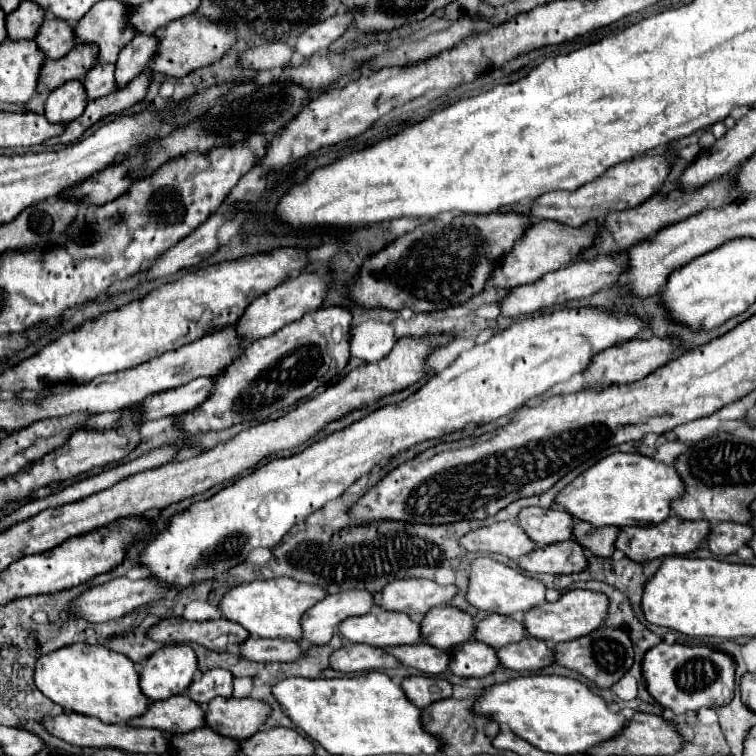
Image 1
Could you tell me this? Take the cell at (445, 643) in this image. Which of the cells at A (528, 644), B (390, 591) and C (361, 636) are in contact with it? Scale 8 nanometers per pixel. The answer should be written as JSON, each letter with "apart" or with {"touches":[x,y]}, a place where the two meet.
{"A":"apart","B":{"touches":[432,608]},"C":{"touches":[419,630]}}

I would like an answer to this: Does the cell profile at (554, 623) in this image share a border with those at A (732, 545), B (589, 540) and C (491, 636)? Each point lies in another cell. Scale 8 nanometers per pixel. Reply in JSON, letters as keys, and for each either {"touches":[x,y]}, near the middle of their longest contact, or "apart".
{"A":"apart","B":"apart","C":{"touches":[522,626]}}

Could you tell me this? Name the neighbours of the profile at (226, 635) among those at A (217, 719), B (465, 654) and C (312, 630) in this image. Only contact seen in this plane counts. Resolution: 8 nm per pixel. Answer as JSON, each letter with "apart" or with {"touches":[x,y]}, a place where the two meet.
{"A":"apart","B":"apart","C":"apart"}

